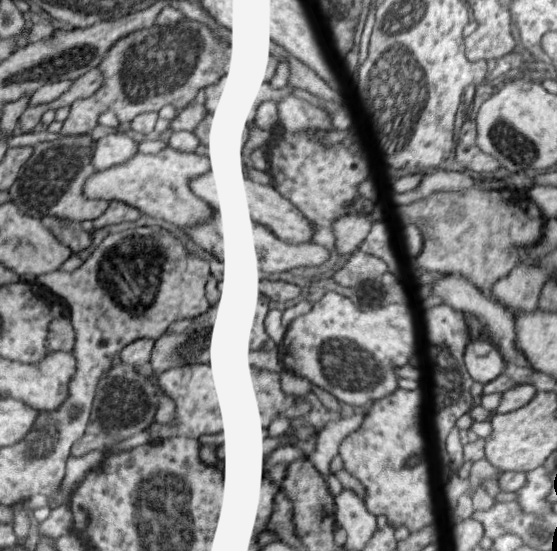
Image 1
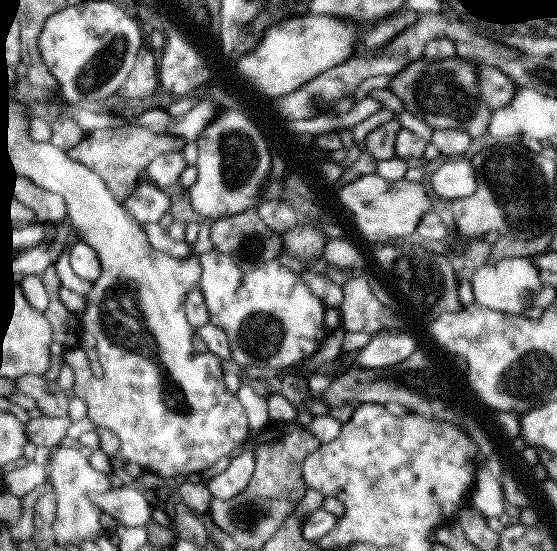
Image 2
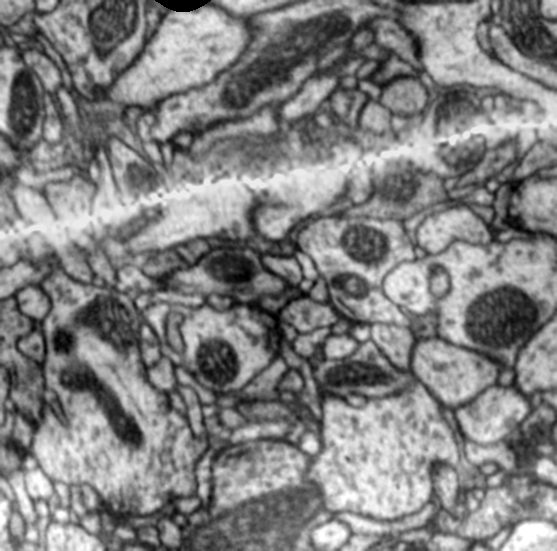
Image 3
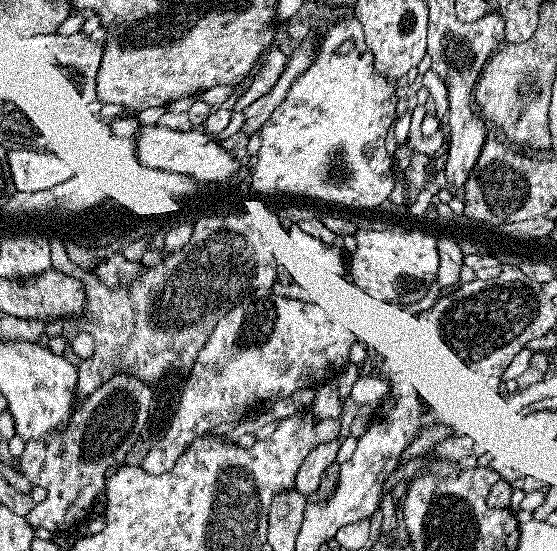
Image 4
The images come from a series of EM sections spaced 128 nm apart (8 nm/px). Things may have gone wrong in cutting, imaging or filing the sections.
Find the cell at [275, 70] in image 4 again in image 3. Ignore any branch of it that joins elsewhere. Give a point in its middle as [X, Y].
[373, 118]

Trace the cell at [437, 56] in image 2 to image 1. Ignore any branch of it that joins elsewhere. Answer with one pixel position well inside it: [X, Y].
[170, 16]

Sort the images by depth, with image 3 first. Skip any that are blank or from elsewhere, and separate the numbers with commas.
3, 2, 1, 4

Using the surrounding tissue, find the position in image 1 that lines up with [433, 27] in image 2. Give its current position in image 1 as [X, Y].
[185, 4]

